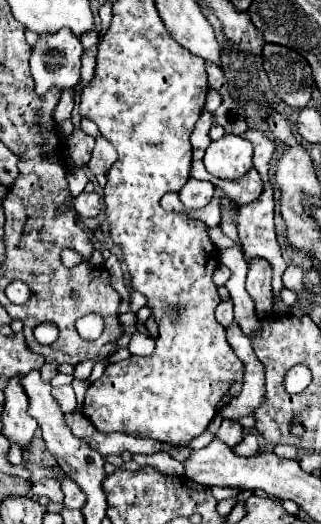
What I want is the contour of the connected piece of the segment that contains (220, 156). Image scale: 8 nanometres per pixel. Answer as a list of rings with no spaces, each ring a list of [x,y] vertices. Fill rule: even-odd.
[[[225,135],[219,141],[211,141],[205,151],[203,163],[215,177],[235,181],[241,179],[253,167],[253,147],[237,135]]]

